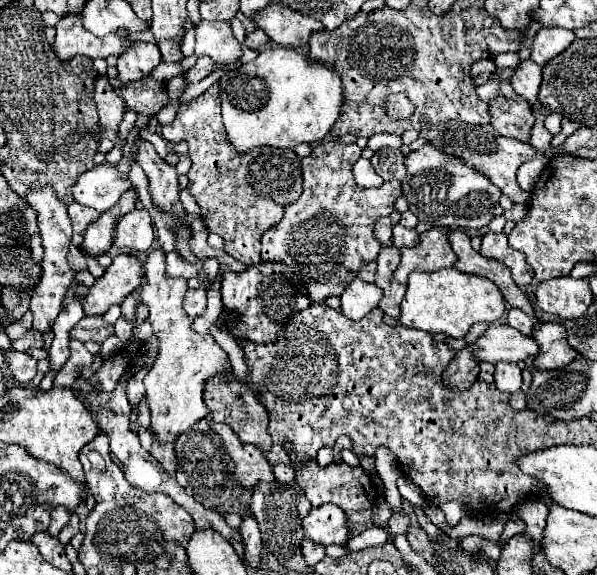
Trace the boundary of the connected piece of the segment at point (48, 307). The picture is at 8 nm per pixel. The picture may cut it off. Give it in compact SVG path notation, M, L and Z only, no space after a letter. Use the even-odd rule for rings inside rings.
M29 191L27 193L27 203L37 211L39 215L39 233L43 237L43 275L41 275L41 283L39 287L35 287L35 291L31 293L31 301L29 301L29 311L33 313L33 329L39 333L47 333L51 331L51 323L59 313L59 307L65 299L65 293L75 277L75 269L71 269L71 265L67 263L67 253L69 253L69 245L71 245L71 219L67 215L67 205L63 205L55 191Z

